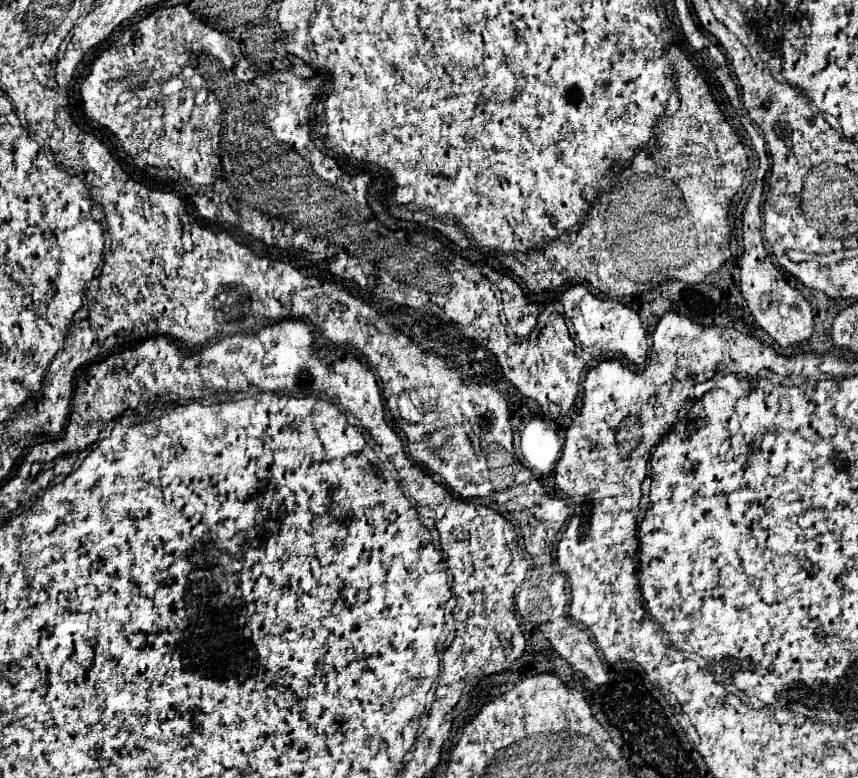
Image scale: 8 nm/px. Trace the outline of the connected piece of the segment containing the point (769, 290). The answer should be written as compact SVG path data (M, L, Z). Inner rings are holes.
M764 150L756 152L759 159L759 168L756 172L755 185L752 193L747 201L742 216L742 242L743 254L740 258L740 276L742 276L742 296L746 298L750 312L754 316L754 320L760 324L760 328L764 332L768 332L774 342L778 342L782 348L790 348L796 346L802 340L808 340L812 336L812 326L814 326L814 316L810 316L810 304L804 300L804 296L800 294L798 288L790 286L782 272L770 262L768 252L764 248L763 234L760 232L763 224L762 213L758 208L758 202L762 200L764 179L769 168L768 155L760 160L760 156L764 154ZM762 180L762 182L758 182Z

